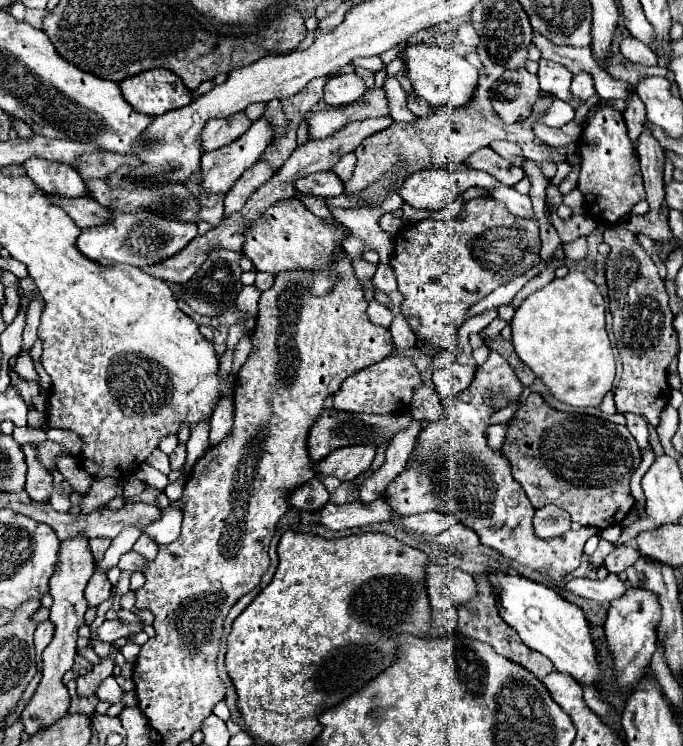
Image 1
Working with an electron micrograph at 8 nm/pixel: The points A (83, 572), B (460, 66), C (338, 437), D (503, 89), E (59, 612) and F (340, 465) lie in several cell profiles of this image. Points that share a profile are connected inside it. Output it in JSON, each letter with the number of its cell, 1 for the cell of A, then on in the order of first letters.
{"A":1,"B":2,"C":3,"D":4,"E":1,"F":5}

